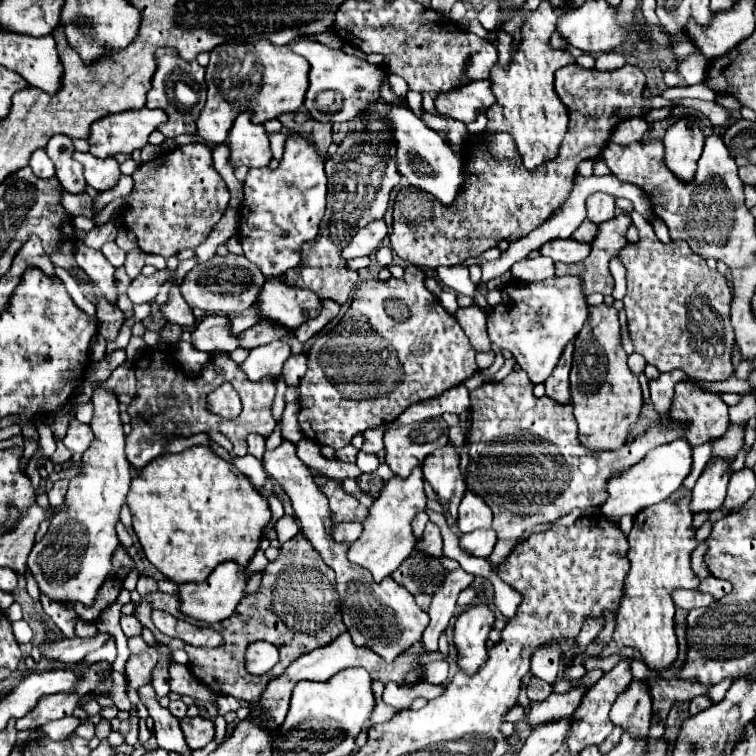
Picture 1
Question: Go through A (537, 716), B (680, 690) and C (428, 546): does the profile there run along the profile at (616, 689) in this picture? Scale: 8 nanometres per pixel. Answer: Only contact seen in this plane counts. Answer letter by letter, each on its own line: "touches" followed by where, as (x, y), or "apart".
A: touches (579, 702)
B: touches (630, 669)
C: apart

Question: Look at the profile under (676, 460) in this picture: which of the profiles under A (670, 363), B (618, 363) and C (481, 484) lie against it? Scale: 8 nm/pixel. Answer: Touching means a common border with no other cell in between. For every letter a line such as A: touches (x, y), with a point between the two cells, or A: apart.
A: apart
B: apart
C: touches (633, 465)

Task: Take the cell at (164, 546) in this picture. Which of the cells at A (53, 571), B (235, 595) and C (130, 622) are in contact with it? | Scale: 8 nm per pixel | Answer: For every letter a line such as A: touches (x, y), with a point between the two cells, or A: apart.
A: touches (129, 489)
B: touches (213, 570)
C: apart

